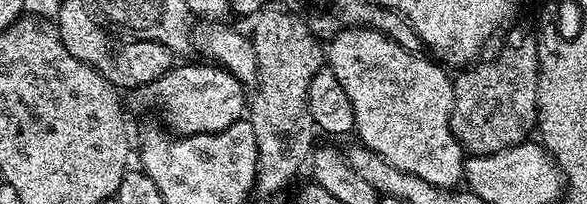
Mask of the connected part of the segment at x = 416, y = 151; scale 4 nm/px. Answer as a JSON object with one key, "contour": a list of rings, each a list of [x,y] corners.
{"contour":[[[352,26],[349,30],[340,31],[335,38],[329,39],[324,54],[328,69],[334,73],[336,80],[340,80],[344,92],[348,92],[348,100],[352,100],[357,141],[388,160],[388,164],[418,176],[428,184],[454,188],[457,182],[463,181],[464,165],[463,148],[450,127],[454,83],[451,75],[446,75],[447,71],[437,61],[422,56],[421,53],[404,49],[387,34],[370,30],[366,26]]]}

